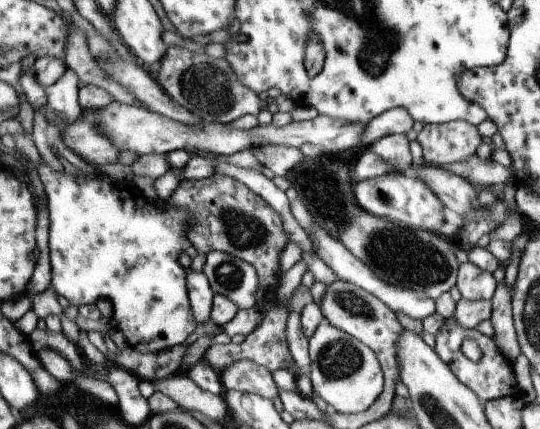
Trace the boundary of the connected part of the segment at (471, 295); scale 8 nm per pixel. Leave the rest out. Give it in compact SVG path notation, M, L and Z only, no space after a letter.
M469 261L460 264L456 288L466 301L491 301L497 283L487 271L479 270Z

